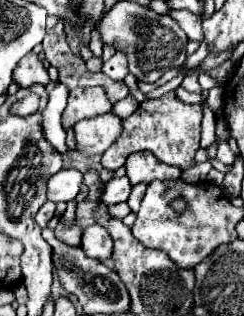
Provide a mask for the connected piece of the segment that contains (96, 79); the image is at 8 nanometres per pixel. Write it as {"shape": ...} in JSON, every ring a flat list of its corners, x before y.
{"shape":[[50,16,46,26,46,38,42,42,42,52,46,52,46,60,58,68,60,80,66,82,68,88,78,86,104,86,106,94,112,104,129,95,129,89,123,81,110,80,102,72,92,74,86,70,84,62,72,54,72,50,66,44,64,24,62,20]]}

